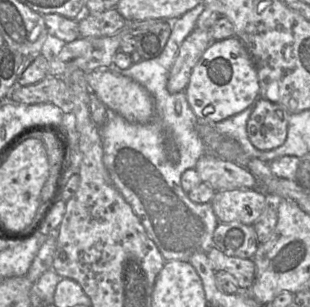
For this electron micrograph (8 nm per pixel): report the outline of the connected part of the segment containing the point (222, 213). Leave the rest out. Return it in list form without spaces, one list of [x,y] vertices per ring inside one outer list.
[[[259,188],[216,191],[210,203],[220,223],[238,221],[246,225],[253,225],[268,205]]]

